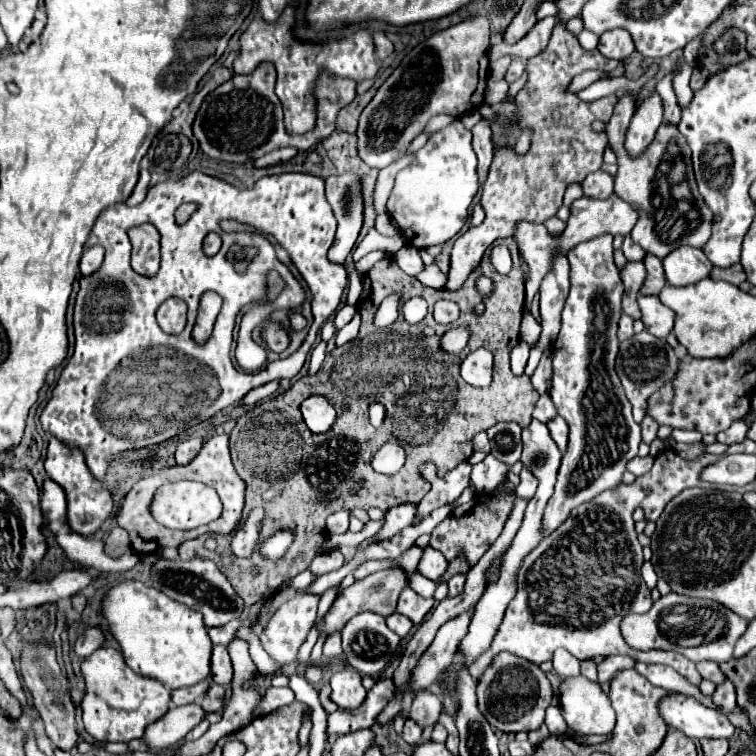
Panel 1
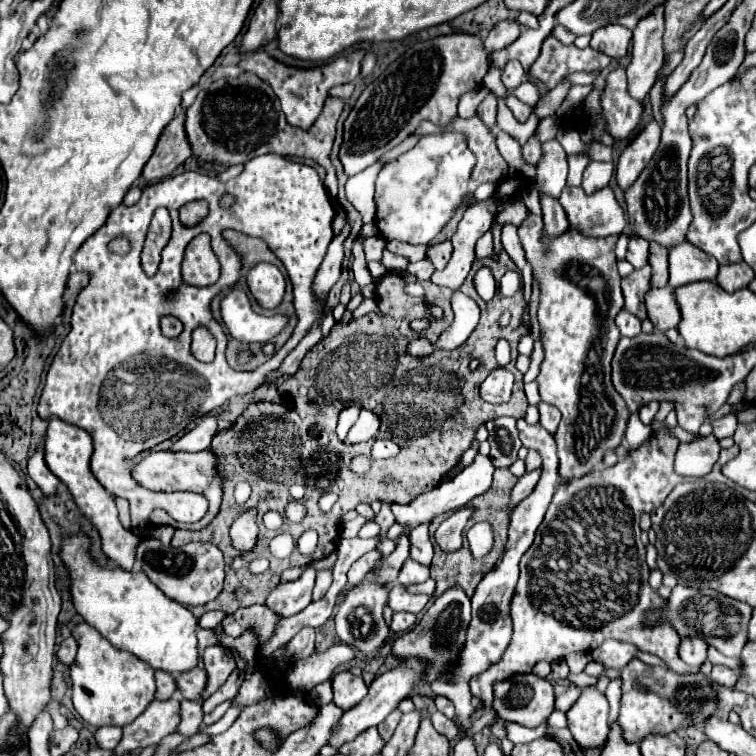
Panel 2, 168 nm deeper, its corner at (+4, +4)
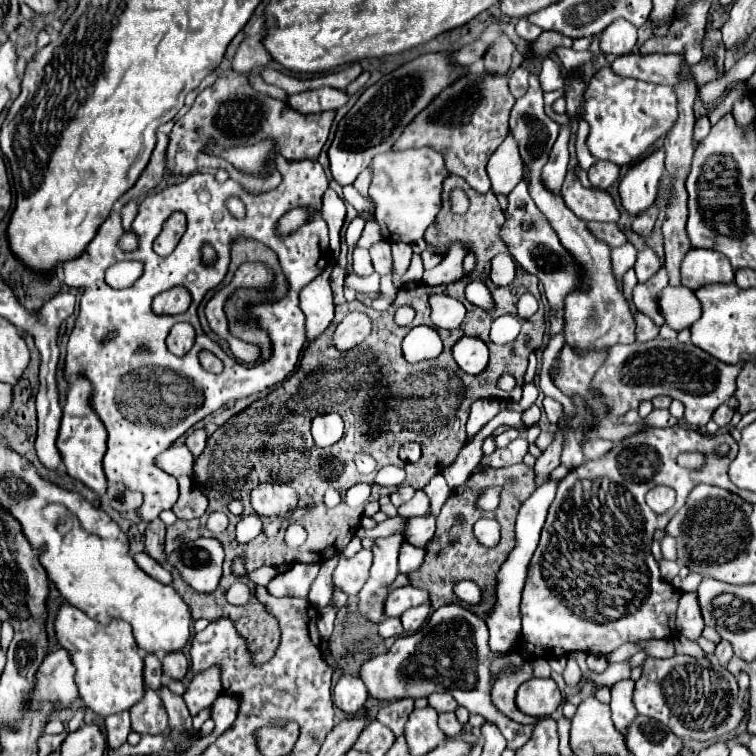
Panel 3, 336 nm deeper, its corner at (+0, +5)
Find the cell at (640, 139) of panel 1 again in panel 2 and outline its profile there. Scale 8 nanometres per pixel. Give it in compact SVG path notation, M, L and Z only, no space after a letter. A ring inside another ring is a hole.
M656 120L648 122L646 128L626 146L616 166L616 182L622 190L628 190L632 182L642 174L644 166L652 160L656 146L660 144L660 126Z

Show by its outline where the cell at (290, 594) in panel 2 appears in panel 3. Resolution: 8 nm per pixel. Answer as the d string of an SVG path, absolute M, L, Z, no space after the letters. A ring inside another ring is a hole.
M294 563L286 573L272 579L266 589L274 597L298 597L308 599L310 587L318 575L318 565Z

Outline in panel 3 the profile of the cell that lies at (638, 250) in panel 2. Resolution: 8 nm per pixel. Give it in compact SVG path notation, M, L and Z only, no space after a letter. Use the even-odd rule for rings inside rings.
M646 247L644 251L640 251L638 259L636 259L636 265L634 265L638 281L646 281L648 277L652 277L660 269L660 265L662 265L660 257L650 247Z

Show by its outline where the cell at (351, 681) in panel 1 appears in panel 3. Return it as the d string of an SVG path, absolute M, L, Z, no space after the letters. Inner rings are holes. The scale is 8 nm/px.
M342 675L334 687L334 705L342 709L346 715L356 715L362 711L368 699L368 691L364 681L356 675Z

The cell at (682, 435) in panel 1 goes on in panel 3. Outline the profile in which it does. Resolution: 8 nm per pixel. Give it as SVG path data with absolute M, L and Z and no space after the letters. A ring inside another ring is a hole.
M662 337L646 343L618 343L610 347L600 373L596 373L596 391L604 393L604 401L612 405L614 417L638 409L642 401L650 401L656 395L668 395L684 405L684 419L688 423L706 425L712 413L734 395L742 365L722 363L692 343L666 341Z

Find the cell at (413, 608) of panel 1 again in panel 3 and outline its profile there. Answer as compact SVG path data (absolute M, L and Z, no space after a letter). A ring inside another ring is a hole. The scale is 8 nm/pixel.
M398 587L394 591L388 593L386 599L386 617L400 617L406 609L410 607L418 607L428 603L428 591L418 589L418 587Z

